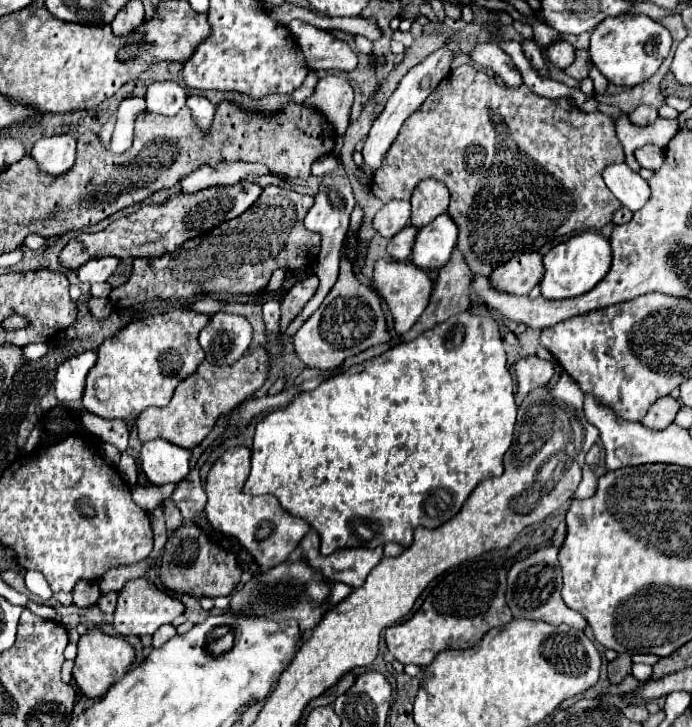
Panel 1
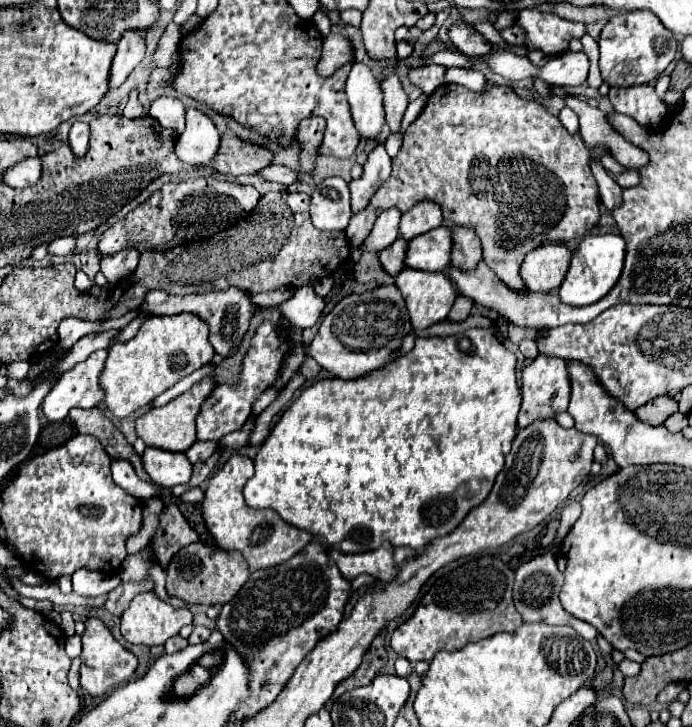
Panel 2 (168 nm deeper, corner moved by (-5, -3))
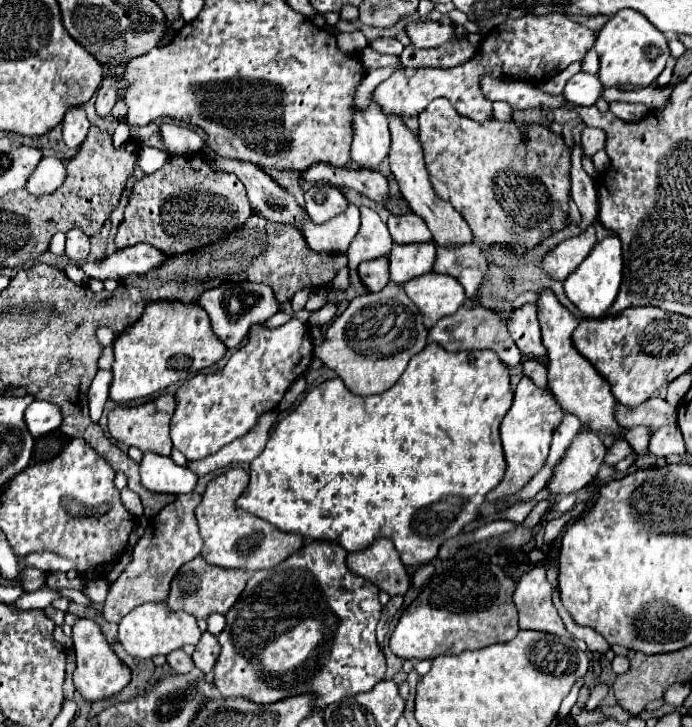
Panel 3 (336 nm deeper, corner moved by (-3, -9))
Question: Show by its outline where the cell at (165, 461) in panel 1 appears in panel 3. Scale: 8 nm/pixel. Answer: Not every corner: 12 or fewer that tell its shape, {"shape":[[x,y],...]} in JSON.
{"shape":[[145,453],[141,485],[153,493],[191,493],[197,475],[171,457]]}

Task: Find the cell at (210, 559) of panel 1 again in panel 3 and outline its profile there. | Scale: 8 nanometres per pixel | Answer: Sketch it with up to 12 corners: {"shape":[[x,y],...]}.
{"shape":[[185,563],[167,607],[197,619],[225,615],[249,573]]}

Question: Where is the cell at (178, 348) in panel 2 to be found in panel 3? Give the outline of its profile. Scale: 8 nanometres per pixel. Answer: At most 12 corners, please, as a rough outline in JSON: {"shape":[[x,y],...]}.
{"shape":[[151,301],[113,343],[127,403],[215,365],[197,303]]}

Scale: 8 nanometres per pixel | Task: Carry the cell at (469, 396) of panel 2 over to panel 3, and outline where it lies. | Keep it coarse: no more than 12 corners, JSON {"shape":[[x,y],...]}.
{"shape":[[509,369],[313,387],[237,509],[429,563],[503,479]]}

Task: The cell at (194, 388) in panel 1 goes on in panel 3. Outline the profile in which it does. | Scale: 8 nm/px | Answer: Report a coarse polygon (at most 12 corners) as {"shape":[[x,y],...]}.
{"shape":[[173,395],[139,407],[115,407],[107,427],[115,441],[169,455]]}

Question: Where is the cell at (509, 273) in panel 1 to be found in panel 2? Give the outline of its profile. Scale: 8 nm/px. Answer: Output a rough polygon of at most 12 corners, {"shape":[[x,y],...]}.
{"shape":[[567,245],[527,253],[521,279],[529,291],[557,289],[569,269]]}

